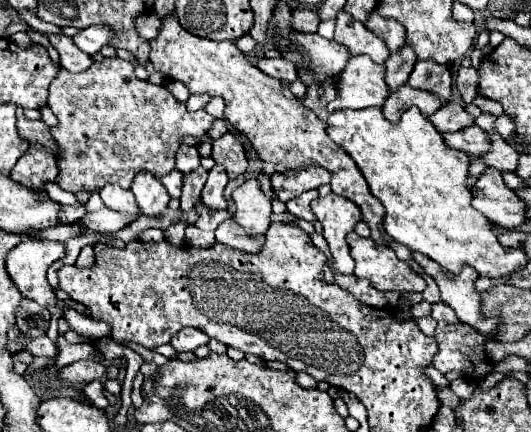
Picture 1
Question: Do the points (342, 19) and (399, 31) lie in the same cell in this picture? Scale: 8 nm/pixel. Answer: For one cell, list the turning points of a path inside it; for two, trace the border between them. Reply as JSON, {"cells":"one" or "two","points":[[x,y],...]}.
{"cells":"two","points":[[365,23],[369,30],[376,32],[376,35],[384,38],[384,43],[387,43],[388,51],[391,51],[392,55]]}

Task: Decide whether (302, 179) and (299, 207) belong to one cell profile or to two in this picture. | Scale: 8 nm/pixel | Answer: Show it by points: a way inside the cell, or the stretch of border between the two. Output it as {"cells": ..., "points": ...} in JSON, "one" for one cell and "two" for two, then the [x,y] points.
{"cells":"two","points":[[285,203],[287,203],[289,200],[292,200],[293,198],[296,198],[297,196],[300,196],[301,194],[303,194],[303,192],[315,190]]}

